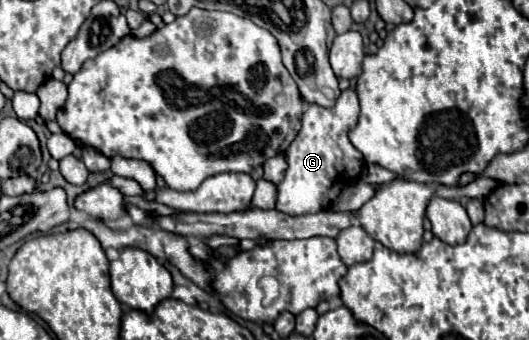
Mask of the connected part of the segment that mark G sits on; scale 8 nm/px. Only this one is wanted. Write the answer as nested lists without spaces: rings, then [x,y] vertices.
[[[347,89],[339,95],[333,107],[309,105],[303,113],[303,127],[297,139],[287,151],[287,171],[285,179],[277,185],[275,209],[285,215],[305,215],[327,209],[339,193],[359,181],[359,175],[365,167],[363,155],[349,141],[349,131],[357,125],[359,117],[359,99],[355,89]]]

